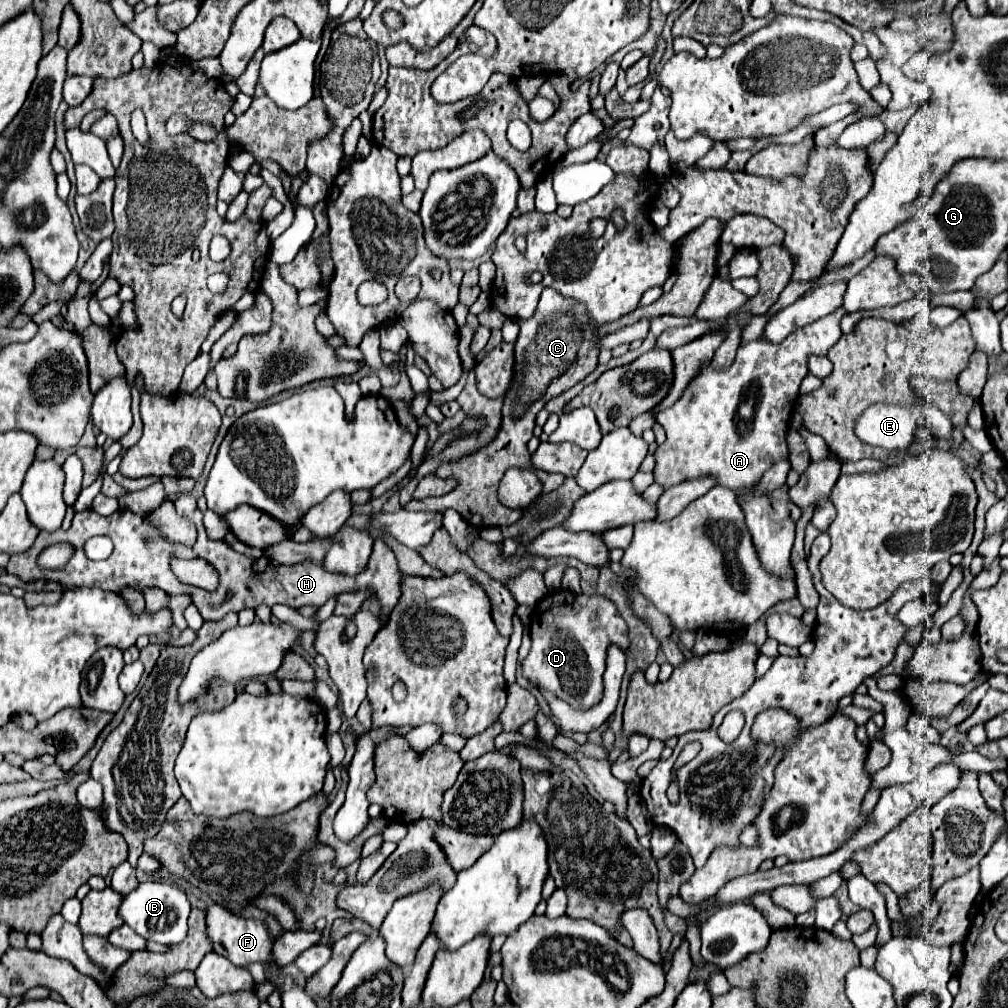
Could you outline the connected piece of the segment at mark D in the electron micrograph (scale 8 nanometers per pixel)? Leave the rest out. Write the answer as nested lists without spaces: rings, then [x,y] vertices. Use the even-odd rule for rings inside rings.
[[[557,589],[547,593],[531,613],[531,651],[523,661],[523,677],[529,679],[533,685],[539,685],[551,693],[555,693],[559,699],[569,703],[575,709],[589,709],[597,705],[603,697],[603,673],[605,673],[605,659],[609,645],[617,645],[621,651],[629,649],[629,637],[627,637],[627,625],[623,617],[617,613],[617,607],[613,601],[605,599],[603,595],[583,595],[573,593],[567,589]]]

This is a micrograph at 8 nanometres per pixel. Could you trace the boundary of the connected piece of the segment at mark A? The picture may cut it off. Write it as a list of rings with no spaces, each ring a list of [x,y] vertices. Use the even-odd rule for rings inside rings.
[[[837,311],[827,319],[815,321],[791,333],[787,339],[783,339],[783,343],[769,343],[765,339],[749,341],[737,349],[737,357],[729,367],[713,367],[711,361],[701,365],[699,373],[685,387],[685,393],[681,395],[681,399],[673,407],[657,415],[657,423],[665,429],[667,439],[654,453],[657,459],[657,465],[653,471],[655,481],[667,489],[669,485],[677,485],[677,481],[697,479],[701,475],[713,475],[719,481],[719,485],[729,487],[733,491],[741,491],[741,489],[753,487],[775,461],[779,461],[781,457],[787,457],[789,451],[787,451],[785,437],[789,431],[789,417],[796,409],[801,381],[807,375],[807,359],[811,355],[827,355],[829,347],[833,347],[839,341],[841,313],[843,311]],[[741,403],[751,403],[753,407],[751,419],[745,421],[747,423],[745,433],[739,433]]]

